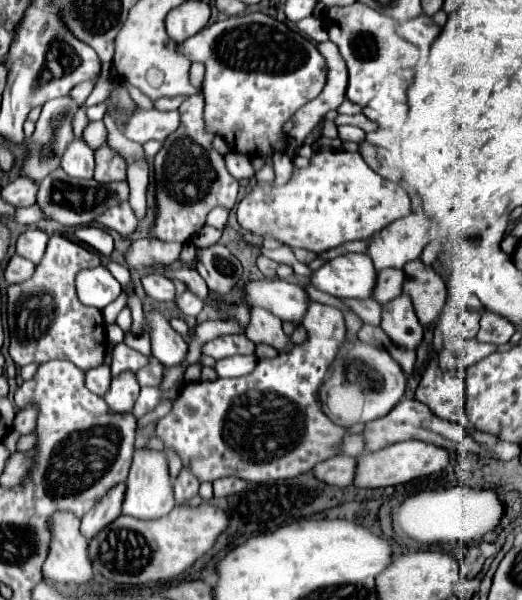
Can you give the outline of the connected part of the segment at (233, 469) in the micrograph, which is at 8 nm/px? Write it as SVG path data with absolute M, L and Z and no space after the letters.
M316 301L310 303L304 321L308 337L290 353L276 355L272 359L258 359L254 371L244 377L184 383L172 411L156 421L152 435L158 437L166 449L174 449L176 455L182 459L182 465L190 469L200 481L216 481L222 477L238 477L254 483L290 479L336 455L336 445L346 435L346 429L334 425L322 413L320 405L316 403L316 391L340 345L344 343L346 323L342 311Z

